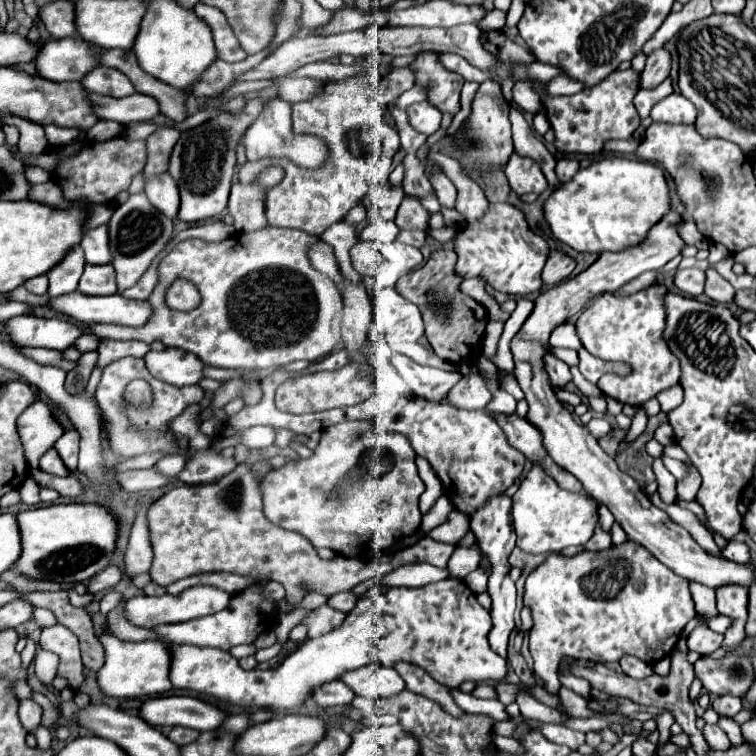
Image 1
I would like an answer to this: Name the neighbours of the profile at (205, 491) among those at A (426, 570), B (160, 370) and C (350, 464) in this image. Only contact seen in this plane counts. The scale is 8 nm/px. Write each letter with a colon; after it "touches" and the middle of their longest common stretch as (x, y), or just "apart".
A: touches (411, 563)
B: apart
C: touches (280, 525)

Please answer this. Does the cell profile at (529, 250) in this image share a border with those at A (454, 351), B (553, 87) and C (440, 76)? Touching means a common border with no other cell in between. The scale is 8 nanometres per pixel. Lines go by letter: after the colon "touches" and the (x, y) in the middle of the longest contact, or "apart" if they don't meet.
A: touches (454, 266)
B: apart
C: apart

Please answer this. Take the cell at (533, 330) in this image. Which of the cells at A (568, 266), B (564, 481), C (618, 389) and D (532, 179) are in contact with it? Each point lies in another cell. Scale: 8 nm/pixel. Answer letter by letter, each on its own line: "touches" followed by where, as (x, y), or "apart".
A: touches (558, 284)
B: touches (552, 457)
C: touches (596, 296)
D: apart

